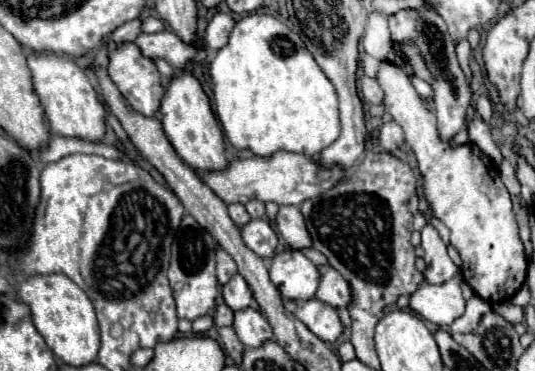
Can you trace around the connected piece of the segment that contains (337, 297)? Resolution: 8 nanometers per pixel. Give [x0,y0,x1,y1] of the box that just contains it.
[315,266,353,308]

